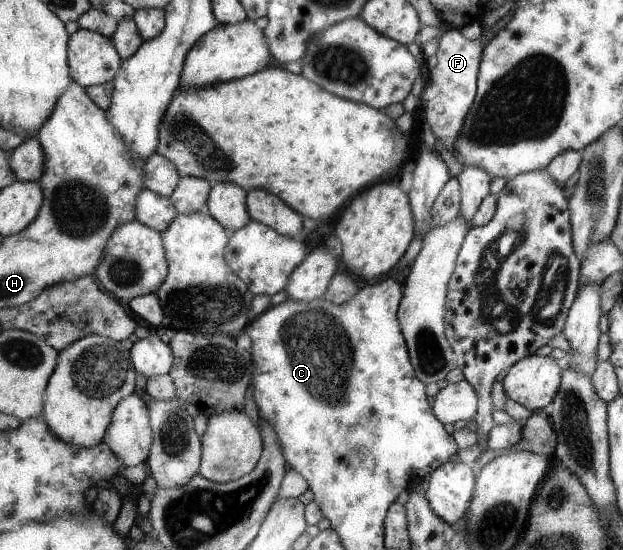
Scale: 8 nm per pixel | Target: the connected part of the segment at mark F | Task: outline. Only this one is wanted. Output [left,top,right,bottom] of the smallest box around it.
[424,28,486,152]

